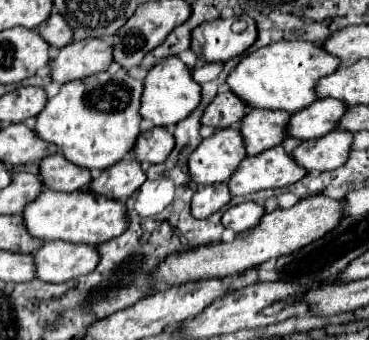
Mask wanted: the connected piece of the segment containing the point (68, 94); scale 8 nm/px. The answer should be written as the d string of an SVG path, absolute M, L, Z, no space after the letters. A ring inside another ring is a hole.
M125 69L91 75L81 81L69 81L61 85L61 91L47 101L45 109L35 117L35 135L47 143L57 145L61 155L85 169L107 169L121 161L139 135L143 83L129 77Z

